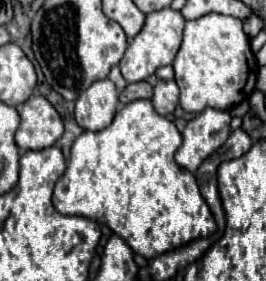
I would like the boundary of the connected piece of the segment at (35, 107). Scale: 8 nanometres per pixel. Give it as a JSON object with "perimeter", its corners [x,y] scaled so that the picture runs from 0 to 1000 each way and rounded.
{"perimeter":[[[113,342],[75,391],[60,512],[83,534],[158,534],[203,520],[241,477],[241,441],[211,384],[165,342]]]}

